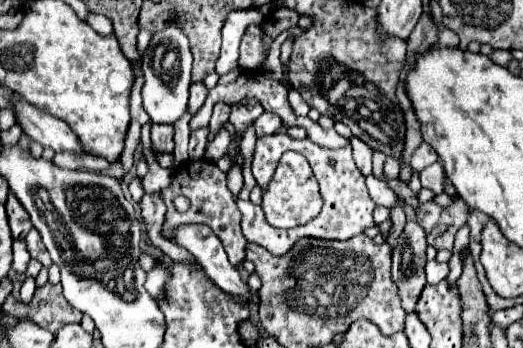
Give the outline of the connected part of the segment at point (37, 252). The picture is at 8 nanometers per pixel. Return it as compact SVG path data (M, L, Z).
M32 228L30 234L26 236L26 242L28 242L28 252L30 252L30 256L36 258L36 260L40 260L42 266L50 268L50 264L52 264L50 254L48 254L48 250L44 248L44 244L42 244L42 240L40 240L40 234L38 234L34 228Z

